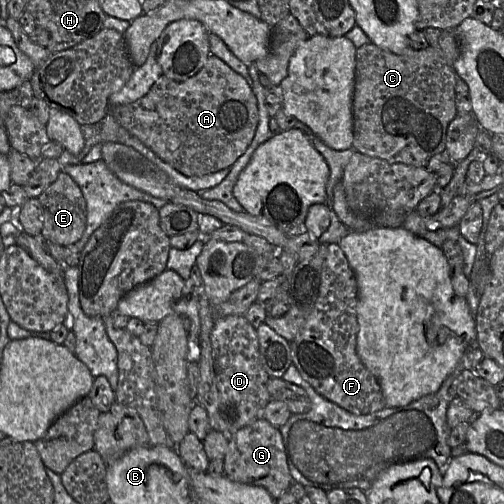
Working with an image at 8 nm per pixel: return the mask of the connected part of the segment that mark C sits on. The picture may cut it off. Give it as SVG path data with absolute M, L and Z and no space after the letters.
M373 43L356 49L355 88L353 95L352 148L364 155L426 167L436 154L446 150L446 134L450 122L458 114L455 105L456 73L440 48L429 45L423 50L395 54Z

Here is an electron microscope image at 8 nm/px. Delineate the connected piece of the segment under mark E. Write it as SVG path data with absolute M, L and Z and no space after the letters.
M64 171L37 198L43 208L43 228L40 235L45 242L64 247L73 245L82 237L86 226L86 202L75 181Z

